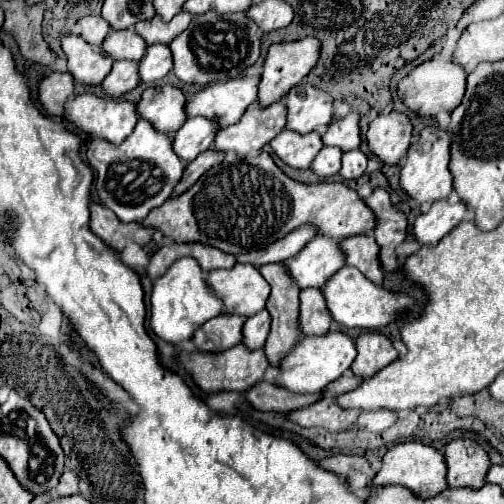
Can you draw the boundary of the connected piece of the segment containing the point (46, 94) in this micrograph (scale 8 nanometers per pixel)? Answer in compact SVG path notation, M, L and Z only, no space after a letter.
M51 73L39 83L39 99L47 115L63 115L67 99L73 97L75 79L71 73Z

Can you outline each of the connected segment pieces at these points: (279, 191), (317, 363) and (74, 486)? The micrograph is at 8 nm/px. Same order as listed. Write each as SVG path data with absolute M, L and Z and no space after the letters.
M261 151L255 157L241 159L237 163L219 163L211 167L211 171L207 171L191 189L187 189L183 195L169 197L161 207L151 209L149 215L143 219L145 227L159 229L163 235L169 235L177 243L199 241L205 245L219 247L221 251L233 255L267 247L303 223L317 225L321 235L329 235L333 239L345 239L351 235L373 231L375 213L367 209L367 203L347 183L323 181L311 185L311 183L293 181L275 165L273 157L267 151Z
M329 331L327 335L303 337L301 343L283 359L279 367L281 375L275 379L275 383L287 387L293 393L317 393L329 383L333 383L337 377L341 377L351 367L355 355L357 355L355 337L343 331Z
M65 471L61 475L61 479L59 479L57 493L59 495L75 495L75 493L79 493L79 475L75 475L75 471Z

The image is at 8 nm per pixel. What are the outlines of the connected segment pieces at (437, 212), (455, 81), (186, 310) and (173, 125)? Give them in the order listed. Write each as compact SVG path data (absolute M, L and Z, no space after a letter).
M439 199L439 203L433 203L425 215L417 217L413 225L413 233L421 245L435 245L467 215L469 211L467 207L463 207L463 201Z
M433 55L433 59L421 63L405 79L401 79L399 95L409 109L417 111L419 115L435 117L441 109L449 109L449 111L455 109L463 99L465 87L467 87L467 71L463 71L459 63L451 63L451 57L443 59L443 55Z
M183 257L175 261L163 277L155 279L153 293L151 293L149 329L157 337L161 337L167 343L179 345L181 341L191 339L199 325L223 313L223 301L215 293L211 293L211 287L207 287L205 275L207 273L203 273L197 259Z
M149 87L137 103L137 113L151 121L157 131L171 135L187 121L187 115L183 115L183 103L187 103L187 97L179 87Z

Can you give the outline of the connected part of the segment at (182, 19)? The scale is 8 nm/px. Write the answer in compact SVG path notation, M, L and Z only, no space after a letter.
M189 11L177 13L167 23L163 23L163 19L159 19L159 15L155 15L153 19L139 21L135 25L135 31L147 41L147 45L153 45L153 43L171 43L181 31L185 31L189 27L191 19L193 19L193 15Z

